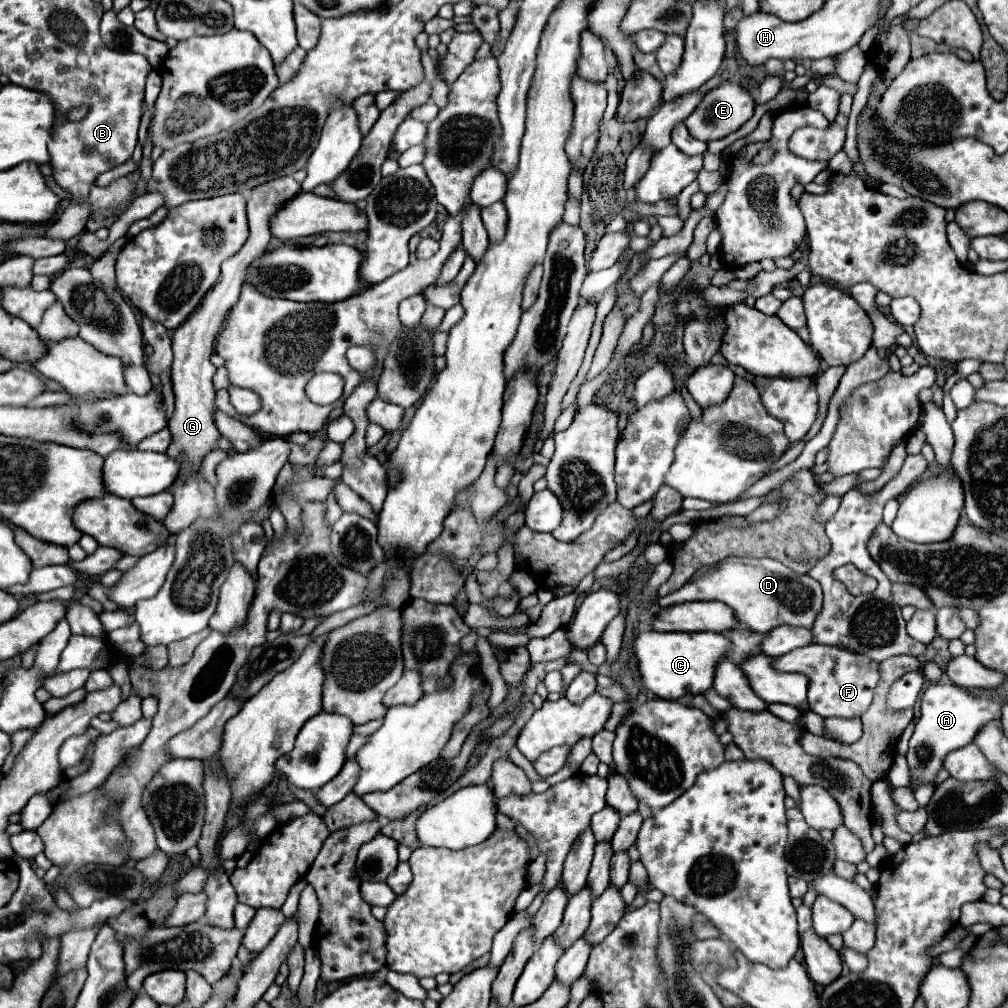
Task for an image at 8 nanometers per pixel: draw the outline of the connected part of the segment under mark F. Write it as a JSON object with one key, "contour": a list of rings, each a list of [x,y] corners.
{"contour":[[[810,644],[810,646],[796,648],[788,654],[776,656],[770,662],[772,662],[774,670],[802,672],[810,678],[810,688],[808,688],[810,710],[824,716],[824,718],[862,716],[868,710],[868,706],[872,704],[874,688],[878,684],[878,664],[864,654],[848,652],[846,648]]]}

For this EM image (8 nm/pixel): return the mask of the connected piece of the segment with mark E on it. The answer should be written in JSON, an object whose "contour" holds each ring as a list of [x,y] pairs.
{"contour":[[[724,80],[702,98],[700,106],[686,118],[686,126],[692,136],[698,136],[698,140],[704,140],[704,142],[724,138],[730,132],[736,132],[744,122],[748,122],[752,118],[754,106],[756,104],[748,90],[744,90],[738,82]]]}

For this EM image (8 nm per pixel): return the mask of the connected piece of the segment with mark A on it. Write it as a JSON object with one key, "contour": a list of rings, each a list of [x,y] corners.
{"contour":[[[932,684],[922,696],[922,716],[916,724],[916,730],[908,744],[908,766],[910,766],[910,788],[916,788],[916,782],[930,782],[944,762],[944,756],[956,748],[970,744],[982,728],[982,724],[1000,718],[1002,704],[996,704],[984,696],[972,696],[958,688],[956,684]]]}

